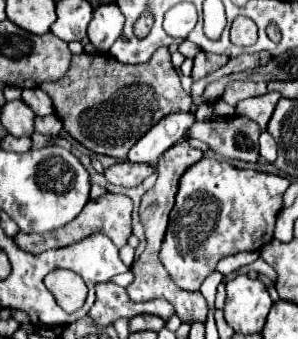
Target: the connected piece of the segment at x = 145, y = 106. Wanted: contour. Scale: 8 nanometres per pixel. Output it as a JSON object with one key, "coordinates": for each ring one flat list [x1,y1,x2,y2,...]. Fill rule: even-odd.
{"coordinates":[[160,47,152,59,142,65,126,65,106,53,80,53,72,57,72,65,62,79,42,83,40,89,52,99,56,117,72,139,94,153,120,161,126,159,130,147,162,117,192,109,192,99,182,89,178,71,170,63,168,47]]}

